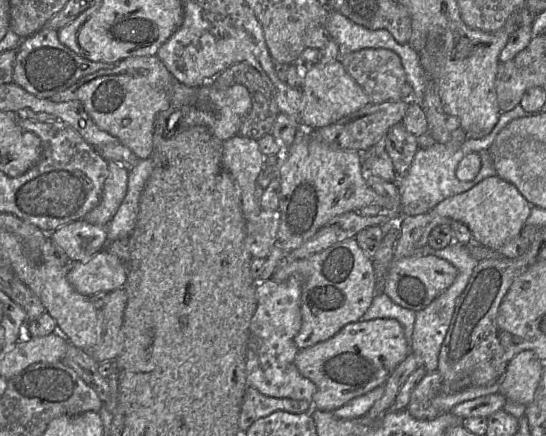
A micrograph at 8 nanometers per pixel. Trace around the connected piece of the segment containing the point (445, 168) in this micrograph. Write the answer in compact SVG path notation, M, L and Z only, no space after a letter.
M518 105L510 111L501 112L497 124L492 131L482 138L467 138L461 145L452 146L435 143L428 148L419 148L415 153L413 161L407 173L403 176L396 175L395 185L398 187L399 200L405 216L412 216L425 213L434 208L438 203L447 197L463 193L477 183L475 180L461 181L456 176L456 168L463 157L469 153L481 154L482 149L486 149L488 161L492 161L489 148L498 133L512 120L530 115Z

